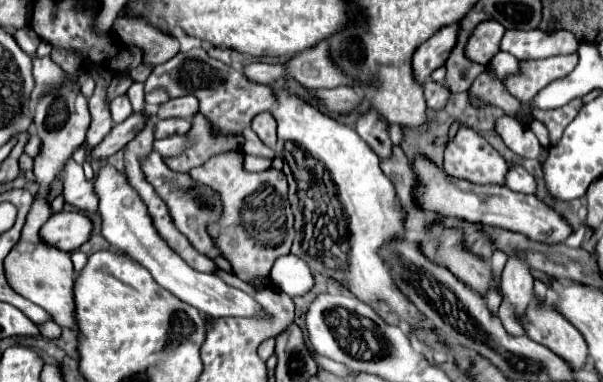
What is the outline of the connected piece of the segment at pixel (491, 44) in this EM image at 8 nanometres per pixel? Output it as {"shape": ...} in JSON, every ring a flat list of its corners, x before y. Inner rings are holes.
{"shape":[[484,21,474,29,470,43,466,47,466,55,482,65,488,65,490,59,500,51,500,41,504,35,504,27,496,21]]}

